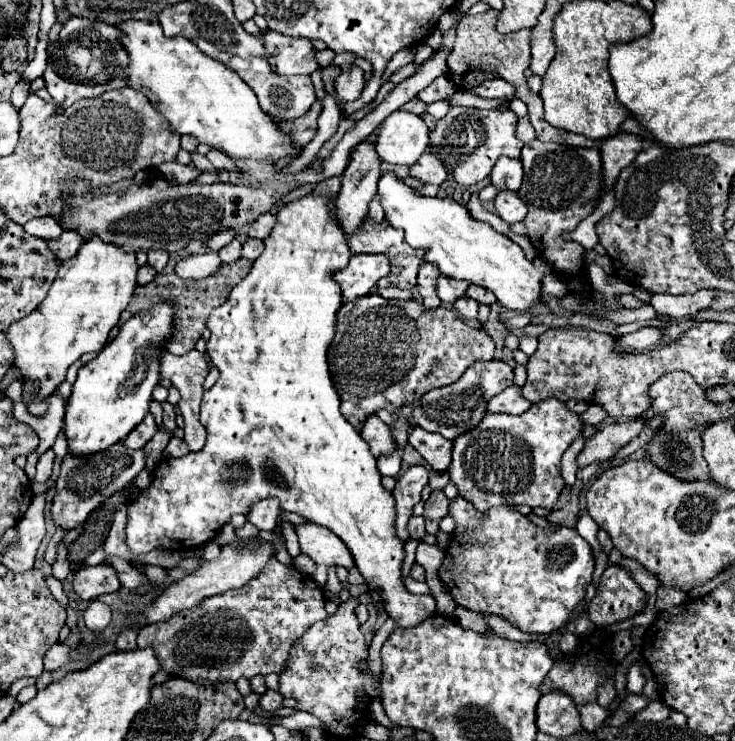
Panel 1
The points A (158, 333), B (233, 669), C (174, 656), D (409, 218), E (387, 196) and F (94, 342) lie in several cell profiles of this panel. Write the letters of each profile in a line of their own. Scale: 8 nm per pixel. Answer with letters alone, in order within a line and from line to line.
A
B C
D E
F

